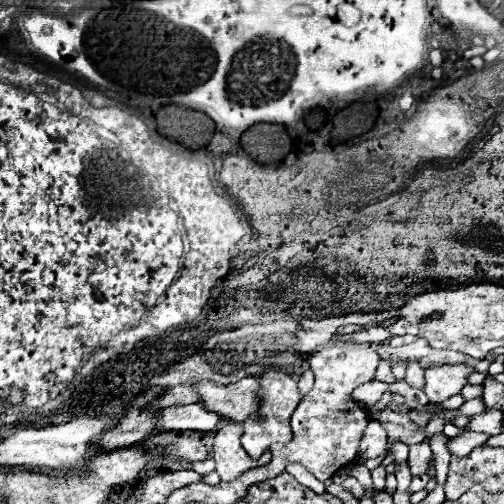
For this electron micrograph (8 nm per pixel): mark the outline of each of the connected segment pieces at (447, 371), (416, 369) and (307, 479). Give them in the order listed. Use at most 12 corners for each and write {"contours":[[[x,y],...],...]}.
{"contours":[[[465,364],[427,368],[431,404],[449,400],[473,372]],[[417,362],[407,366],[405,380],[423,386],[423,368]],[[289,464],[287,472],[295,476],[303,486],[317,494],[325,492],[305,466]]]}

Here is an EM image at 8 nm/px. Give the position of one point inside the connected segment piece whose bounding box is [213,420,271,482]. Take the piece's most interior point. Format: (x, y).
(231, 459)

